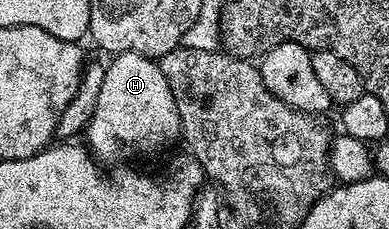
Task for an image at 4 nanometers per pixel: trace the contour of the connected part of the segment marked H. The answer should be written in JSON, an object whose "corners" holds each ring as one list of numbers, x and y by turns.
{"corners":[[120,51,112,59,115,60,105,66,105,81,101,81,97,109,93,109,93,117,85,132,86,146,92,156,103,165,115,165,120,161,130,160,127,159,130,155,143,155,146,151,155,151,174,139,178,140,181,135,177,101,173,101,173,89,169,89,169,81,165,81,165,73,159,68,158,62,148,55,138,55,132,51]]}

